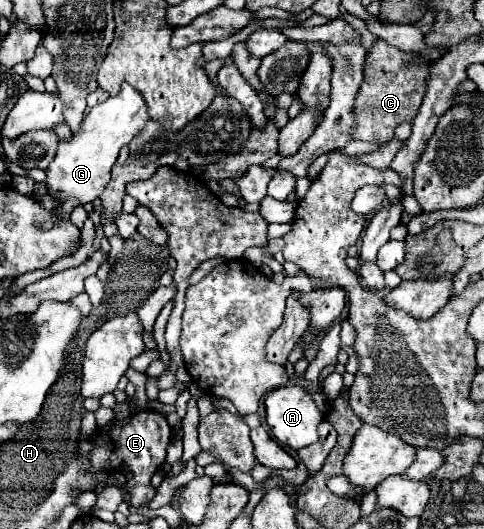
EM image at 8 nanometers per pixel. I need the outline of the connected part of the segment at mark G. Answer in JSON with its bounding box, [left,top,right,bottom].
[45,84,149,222]

